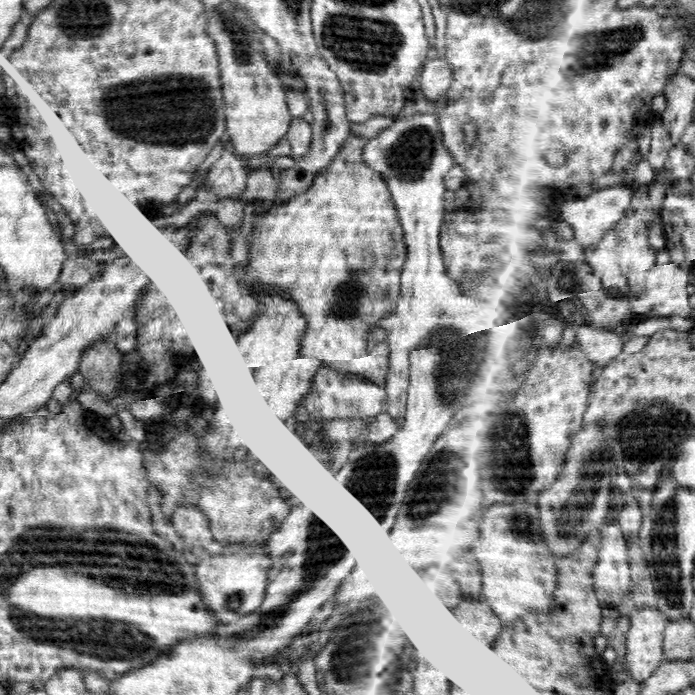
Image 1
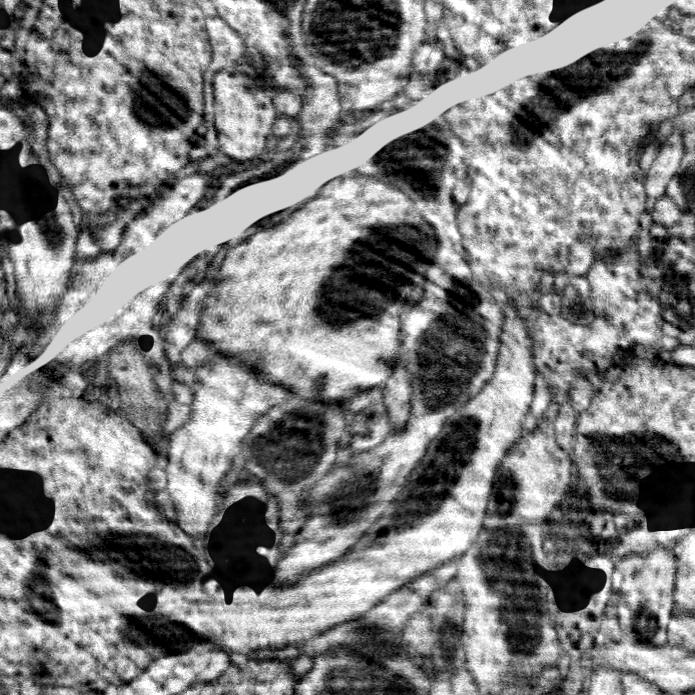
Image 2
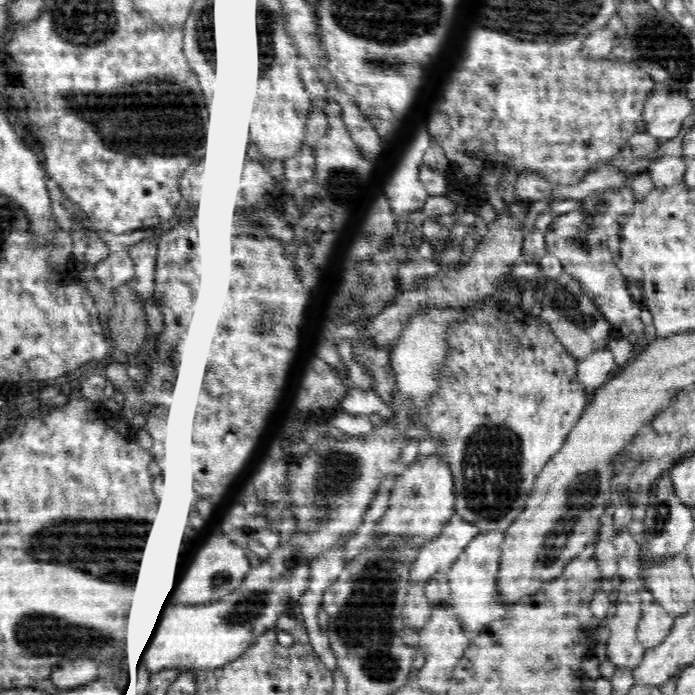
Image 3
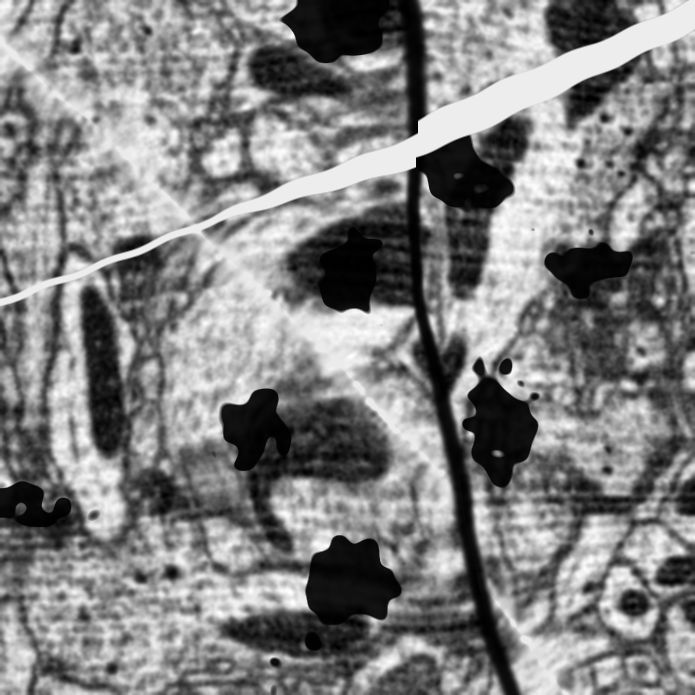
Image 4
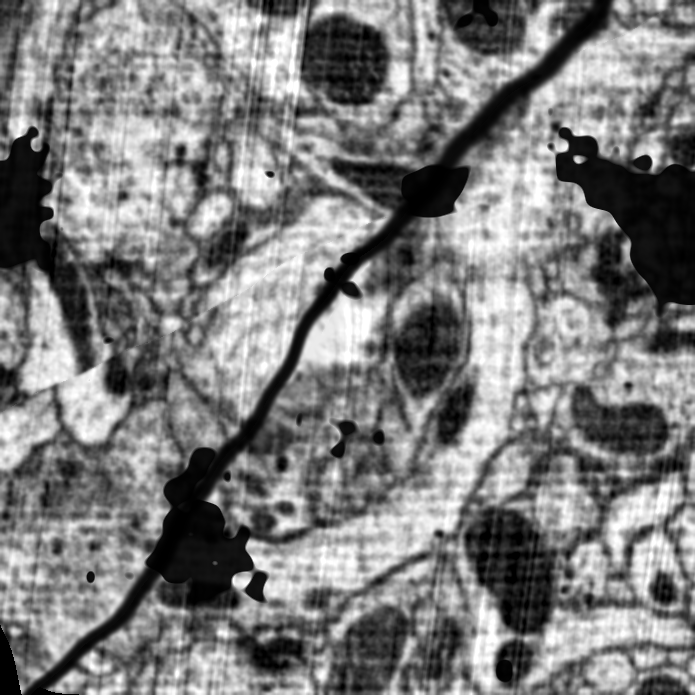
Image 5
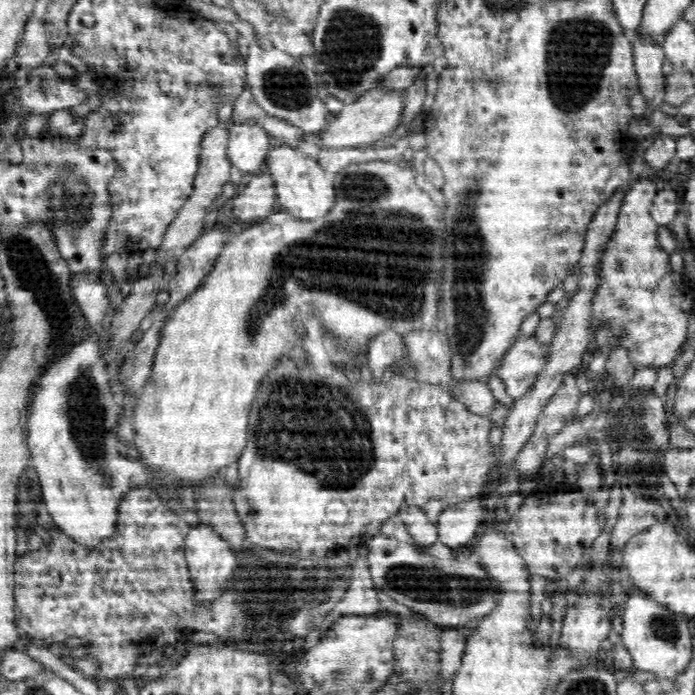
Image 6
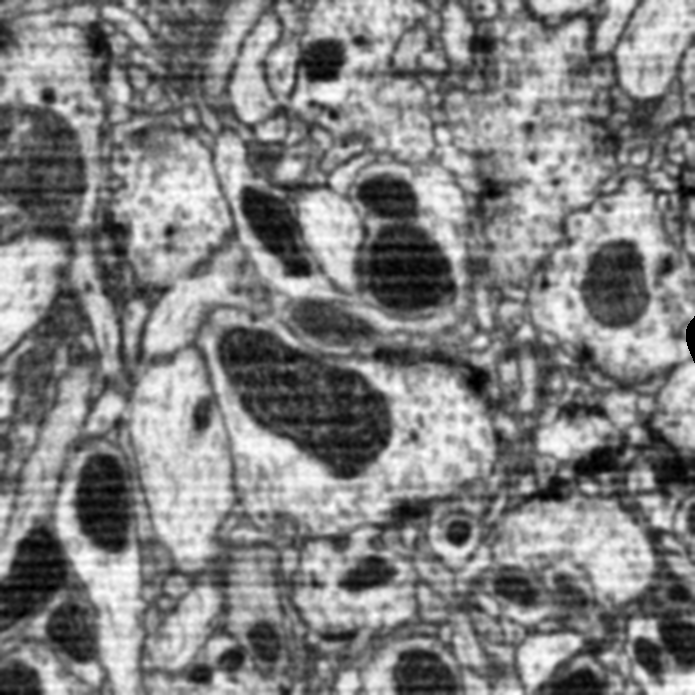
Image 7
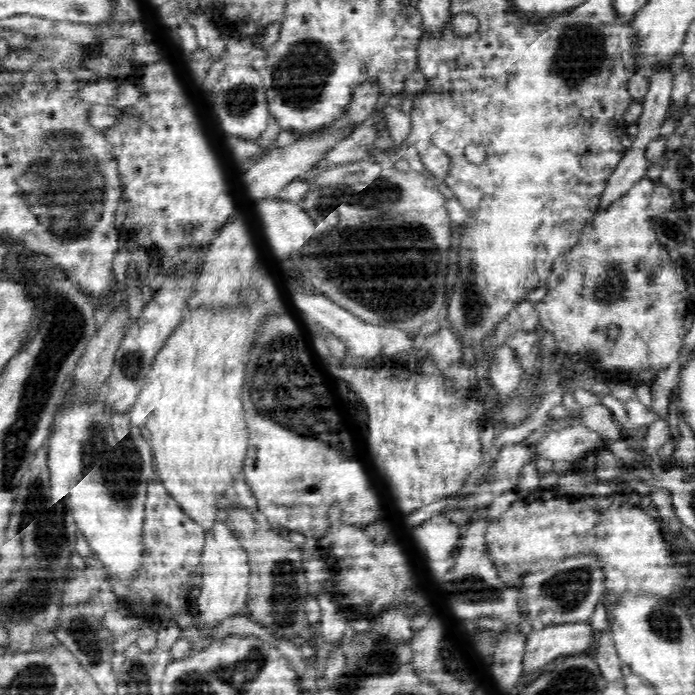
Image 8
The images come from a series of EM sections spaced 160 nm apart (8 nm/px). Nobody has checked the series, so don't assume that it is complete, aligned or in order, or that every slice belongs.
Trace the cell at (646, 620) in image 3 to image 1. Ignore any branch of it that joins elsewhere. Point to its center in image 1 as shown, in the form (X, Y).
(679, 639)

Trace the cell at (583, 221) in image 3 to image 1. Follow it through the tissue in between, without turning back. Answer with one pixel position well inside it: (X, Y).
(659, 287)

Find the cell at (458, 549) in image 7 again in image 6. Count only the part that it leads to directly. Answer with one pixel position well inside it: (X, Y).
(457, 526)

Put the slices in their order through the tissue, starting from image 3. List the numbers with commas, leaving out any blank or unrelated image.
3, 1, 2, 5, 4, 6, 8, 7

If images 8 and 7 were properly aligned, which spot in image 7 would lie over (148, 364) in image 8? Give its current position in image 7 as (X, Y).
(144, 363)

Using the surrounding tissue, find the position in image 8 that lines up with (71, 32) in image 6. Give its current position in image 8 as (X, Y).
(83, 39)

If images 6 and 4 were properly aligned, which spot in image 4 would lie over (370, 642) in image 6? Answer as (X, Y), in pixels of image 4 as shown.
(409, 682)

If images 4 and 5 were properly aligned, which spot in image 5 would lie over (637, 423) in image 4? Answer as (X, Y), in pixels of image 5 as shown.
(659, 389)

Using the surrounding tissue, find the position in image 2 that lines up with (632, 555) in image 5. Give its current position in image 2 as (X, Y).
(623, 591)

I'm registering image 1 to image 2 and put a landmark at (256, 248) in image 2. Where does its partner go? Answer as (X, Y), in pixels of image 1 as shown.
(264, 235)

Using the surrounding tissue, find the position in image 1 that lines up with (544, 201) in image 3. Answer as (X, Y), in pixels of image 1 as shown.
(565, 190)

